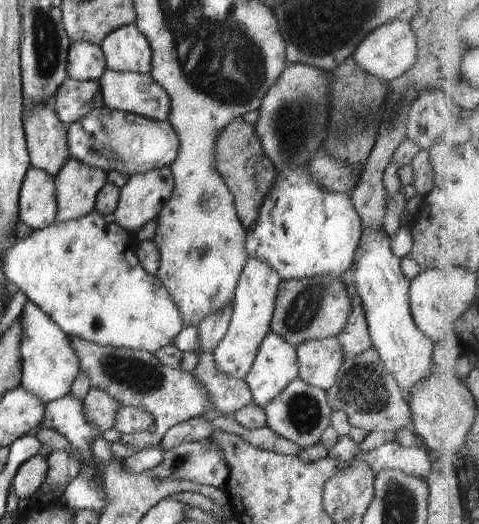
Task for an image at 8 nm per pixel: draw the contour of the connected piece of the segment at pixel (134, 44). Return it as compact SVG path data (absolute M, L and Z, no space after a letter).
M126 25L114 29L100 46L107 69L119 73L151 75L152 51L137 26Z

